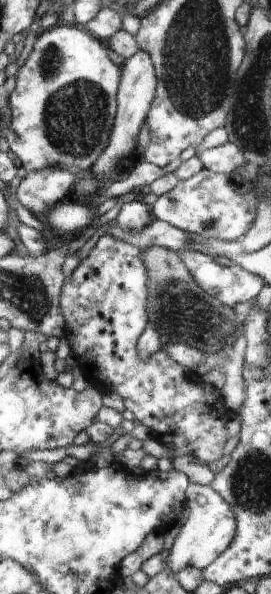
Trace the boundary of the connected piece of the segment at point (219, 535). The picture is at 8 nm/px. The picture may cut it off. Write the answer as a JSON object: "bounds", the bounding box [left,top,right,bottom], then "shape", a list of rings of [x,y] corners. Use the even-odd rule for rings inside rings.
{"bounds":[165,483,235,574],"shape":[[[189,483],[185,489],[188,518],[181,525],[172,548],[165,560],[165,568],[172,574],[177,574],[185,566],[205,569],[212,561],[227,549],[235,537],[235,516],[226,501],[210,485]]]}

